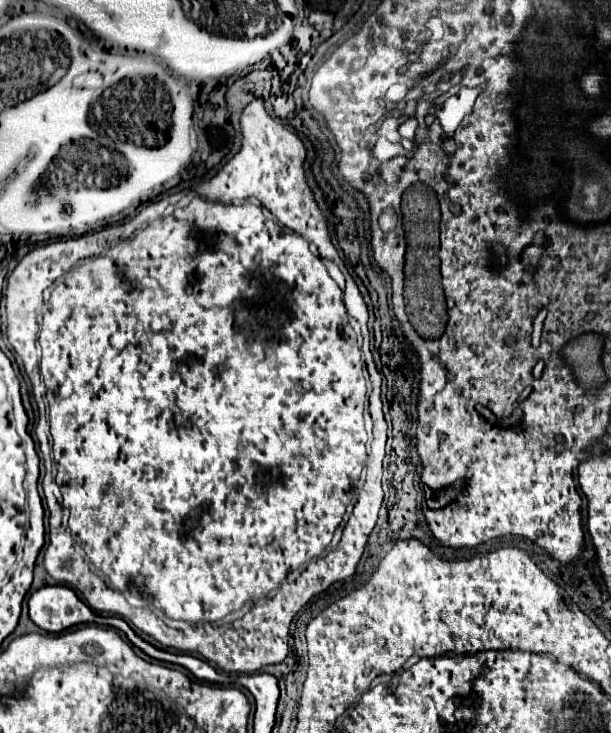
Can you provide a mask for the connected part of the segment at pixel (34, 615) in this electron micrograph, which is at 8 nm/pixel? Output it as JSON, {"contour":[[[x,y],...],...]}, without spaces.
{"contour":[[[42,586],[28,598],[30,620],[46,632],[62,632],[78,624],[112,626],[114,616],[94,614],[72,588]]]}

